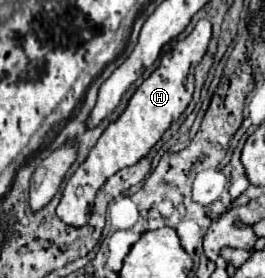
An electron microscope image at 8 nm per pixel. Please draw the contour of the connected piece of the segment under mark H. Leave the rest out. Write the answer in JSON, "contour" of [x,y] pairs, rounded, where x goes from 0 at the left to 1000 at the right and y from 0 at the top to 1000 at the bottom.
{"contour":[[[751,68],[736,104],[691,147],[668,147],[653,176],[608,205],[592,255],[577,255],[525,306],[464,414],[434,442],[411,442],[411,457],[389,471],[374,507],[336,543],[328,572],[291,601],[291,615],[260,637],[238,680],[230,730],[215,737],[215,781],[245,809],[321,817],[336,802],[351,716],[374,673],[411,637],[426,637],[449,608],[509,594],[540,565],[555,565],[577,522],[608,500],[623,464],[645,450],[645,435],[660,435],[698,399],[728,342],[728,248],[766,212],[789,140],[796,140],[796,83],[781,68]]]}

